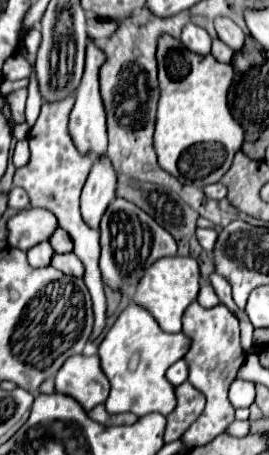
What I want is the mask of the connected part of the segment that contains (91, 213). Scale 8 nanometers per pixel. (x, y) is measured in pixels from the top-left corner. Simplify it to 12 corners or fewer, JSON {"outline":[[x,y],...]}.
{"outline":[[108,158],[94,162],[80,206],[90,228],[114,200],[116,174]]}

